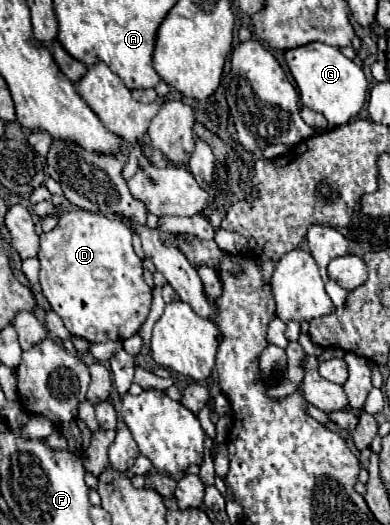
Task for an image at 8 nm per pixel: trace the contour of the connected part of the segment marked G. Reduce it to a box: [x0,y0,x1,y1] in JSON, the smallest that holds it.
[286,43,368,127]

